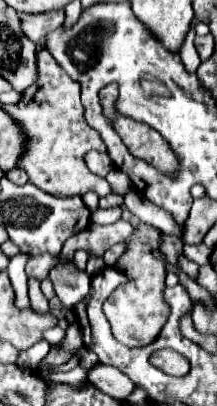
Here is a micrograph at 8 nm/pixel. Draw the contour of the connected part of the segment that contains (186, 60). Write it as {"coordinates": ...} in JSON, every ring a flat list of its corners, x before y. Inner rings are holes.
{"coordinates":[[194,17,191,24,190,36,186,38,186,42,184,42,184,46,182,46,182,56,180,56,180,58,182,58,182,64,184,64,186,72,196,72,198,66,200,66,200,58,198,58,198,52,196,52,194,45,196,23,197,20]]}

